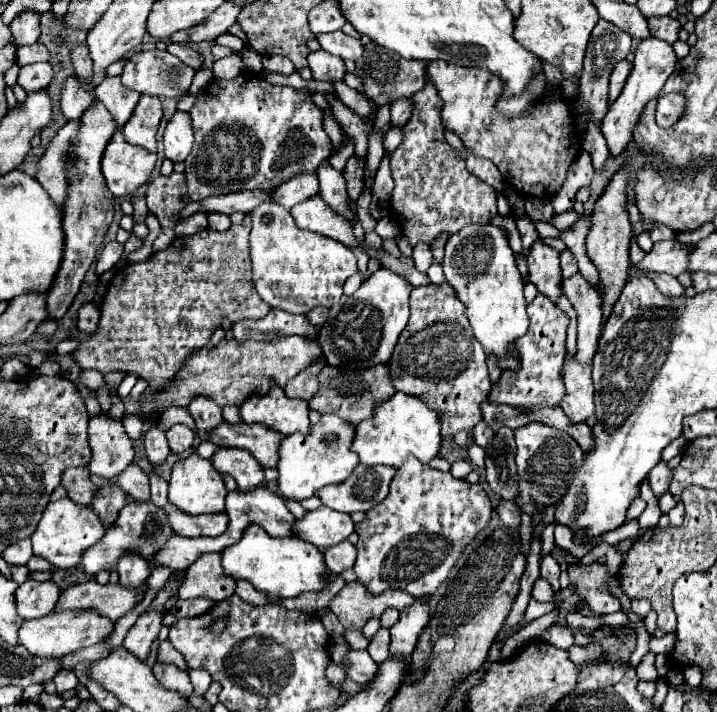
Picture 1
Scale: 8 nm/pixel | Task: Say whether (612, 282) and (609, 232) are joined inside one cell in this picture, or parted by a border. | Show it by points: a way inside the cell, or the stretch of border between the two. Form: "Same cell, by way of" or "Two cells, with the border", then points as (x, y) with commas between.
Same cell, by way of (615, 267)

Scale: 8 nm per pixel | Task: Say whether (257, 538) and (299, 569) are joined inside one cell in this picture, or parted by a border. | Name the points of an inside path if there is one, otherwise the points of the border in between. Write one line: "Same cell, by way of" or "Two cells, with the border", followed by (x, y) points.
Same cell, by way of (295, 569)

